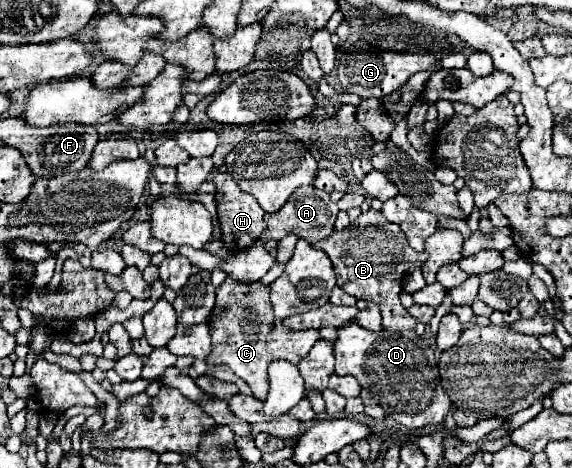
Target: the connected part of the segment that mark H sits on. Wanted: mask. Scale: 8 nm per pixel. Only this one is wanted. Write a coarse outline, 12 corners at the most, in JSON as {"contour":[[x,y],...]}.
{"contour":[[213,171],[221,241],[245,251],[261,239],[263,215],[253,195],[225,171]]}

